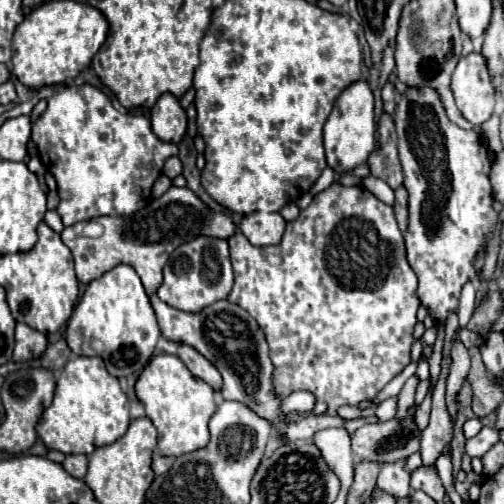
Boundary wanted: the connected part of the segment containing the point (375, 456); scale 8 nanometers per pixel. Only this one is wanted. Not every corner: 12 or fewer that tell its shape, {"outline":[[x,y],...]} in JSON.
{"outline":[[416,419],[366,423],[356,461],[400,461],[420,449]]}

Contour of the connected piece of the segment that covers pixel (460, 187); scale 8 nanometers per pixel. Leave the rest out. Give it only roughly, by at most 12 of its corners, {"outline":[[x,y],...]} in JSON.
{"outline":[[436,91],[398,101],[406,257],[446,323],[498,225],[492,159]]}

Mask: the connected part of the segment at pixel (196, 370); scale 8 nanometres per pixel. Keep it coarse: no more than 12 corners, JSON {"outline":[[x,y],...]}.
{"outline":[[178,345],[178,357],[194,377],[220,391],[222,377],[204,355]]}

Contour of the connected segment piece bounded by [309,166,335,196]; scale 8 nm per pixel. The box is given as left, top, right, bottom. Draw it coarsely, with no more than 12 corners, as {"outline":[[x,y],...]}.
{"outline":[[326,167],[309,192],[312,196],[335,181],[335,172]]}

